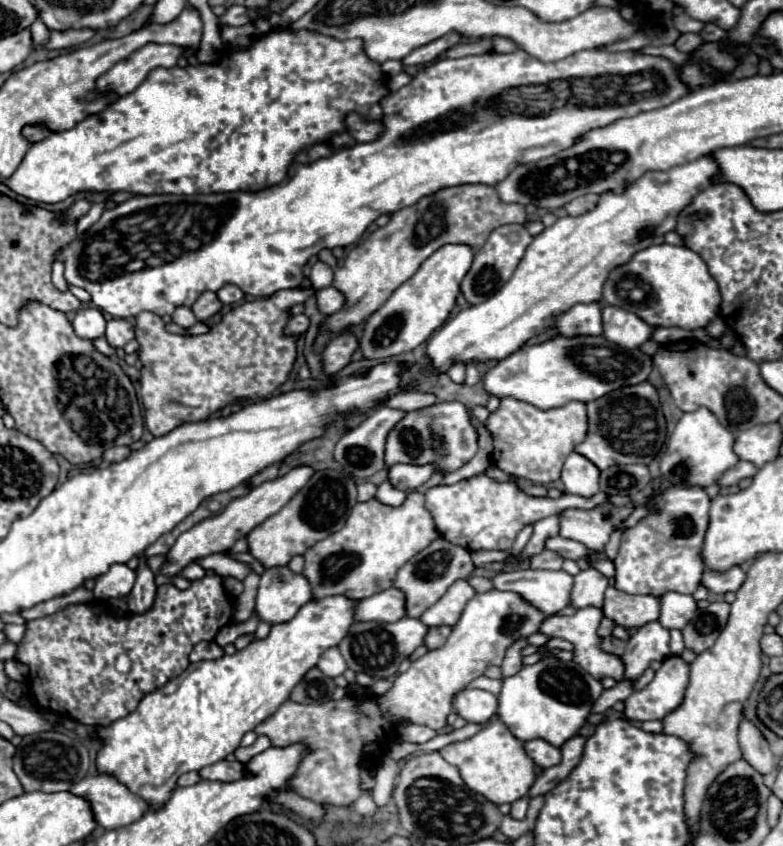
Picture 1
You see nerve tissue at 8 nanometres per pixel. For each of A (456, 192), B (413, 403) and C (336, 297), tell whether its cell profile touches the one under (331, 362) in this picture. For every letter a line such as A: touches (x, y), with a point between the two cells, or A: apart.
A: touches (335, 336)
B: apart
C: apart

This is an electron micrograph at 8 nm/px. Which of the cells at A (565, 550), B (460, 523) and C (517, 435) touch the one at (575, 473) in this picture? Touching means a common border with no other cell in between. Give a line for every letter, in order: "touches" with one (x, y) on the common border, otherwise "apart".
A: apart
B: touches (581, 495)
C: touches (562, 465)

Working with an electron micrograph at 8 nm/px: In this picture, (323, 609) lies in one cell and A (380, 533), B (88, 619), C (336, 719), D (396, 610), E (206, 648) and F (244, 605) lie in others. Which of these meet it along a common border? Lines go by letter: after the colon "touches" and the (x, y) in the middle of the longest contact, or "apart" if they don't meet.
A: touches (335, 595)
B: touches (142, 698)
C: touches (272, 714)
D: touches (353, 612)
E: touches (206, 660)
F: apart

